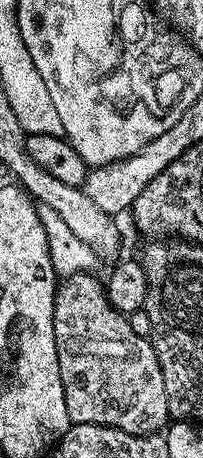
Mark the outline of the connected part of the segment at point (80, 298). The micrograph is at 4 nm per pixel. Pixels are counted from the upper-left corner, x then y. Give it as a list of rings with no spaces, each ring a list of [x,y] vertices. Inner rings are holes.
[[[88,272],[73,274],[56,287],[54,344],[69,423],[102,424],[131,434],[163,431],[170,415],[156,350],[113,308],[105,283],[92,277]]]

